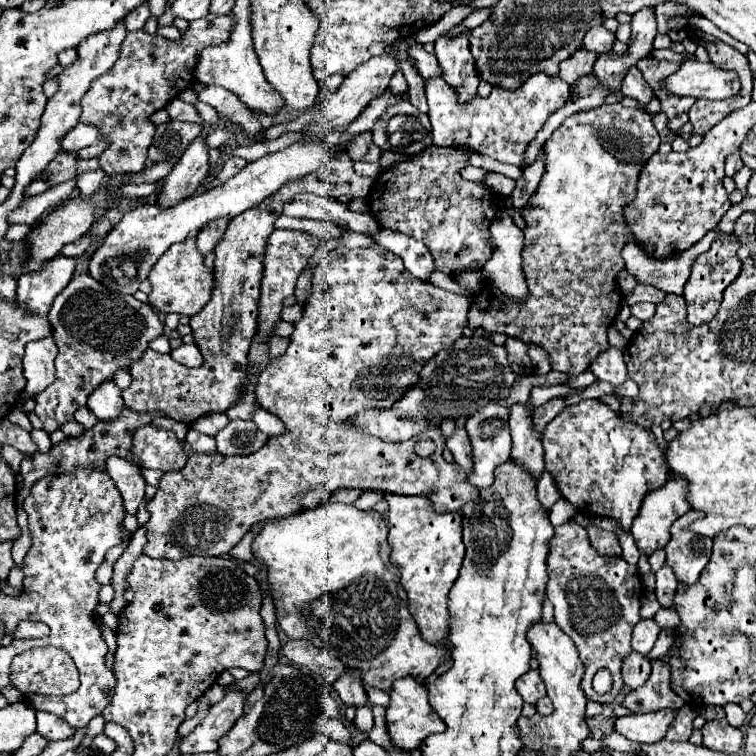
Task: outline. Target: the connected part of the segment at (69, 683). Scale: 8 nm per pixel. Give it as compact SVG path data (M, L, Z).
M32 648L18 654L10 664L10 680L22 694L52 694L64 696L78 690L78 668L72 662L70 654L60 648Z

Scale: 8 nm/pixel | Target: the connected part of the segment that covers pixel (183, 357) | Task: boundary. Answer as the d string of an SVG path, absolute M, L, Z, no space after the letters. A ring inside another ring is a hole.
M182 344L180 348L172 350L170 356L176 362L180 362L180 364L184 364L188 368L196 368L196 366L204 364L204 358L202 358L202 354L200 354L200 350L198 350L196 344Z

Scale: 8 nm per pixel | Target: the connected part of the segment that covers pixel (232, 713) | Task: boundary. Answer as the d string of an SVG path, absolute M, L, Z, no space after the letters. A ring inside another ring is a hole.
M234 690L224 696L222 702L214 704L206 718L178 742L180 754L198 754L198 752L216 752L218 740L226 730L230 730L240 718L244 710L244 698L246 694L236 694Z

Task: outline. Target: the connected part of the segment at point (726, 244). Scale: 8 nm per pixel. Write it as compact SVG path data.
M724 236L724 238L716 238L710 246L708 252L700 254L694 262L692 262L692 274L684 286L684 298L686 298L686 304L688 304L688 316L686 320L694 326L698 324L706 324L710 322L716 312L718 312L718 306L722 302L722 294L724 290L738 278L738 274L742 272L742 262L738 258L738 248L740 248L740 242L736 236Z

